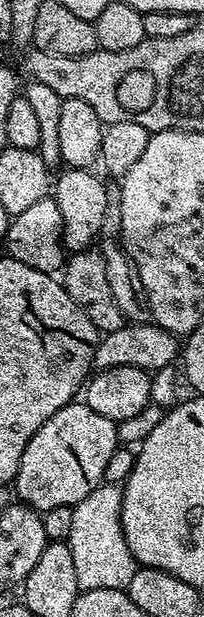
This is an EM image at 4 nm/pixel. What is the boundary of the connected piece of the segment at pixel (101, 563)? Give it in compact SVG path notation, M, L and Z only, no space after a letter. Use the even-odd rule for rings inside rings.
M100 484L85 498L73 507L73 526L65 543L73 554L73 566L77 570L77 586L85 592L89 590L126 589L133 582L136 570L135 559L129 550L129 542L125 542L125 530L121 526L121 506L123 505L123 488L117 484Z

